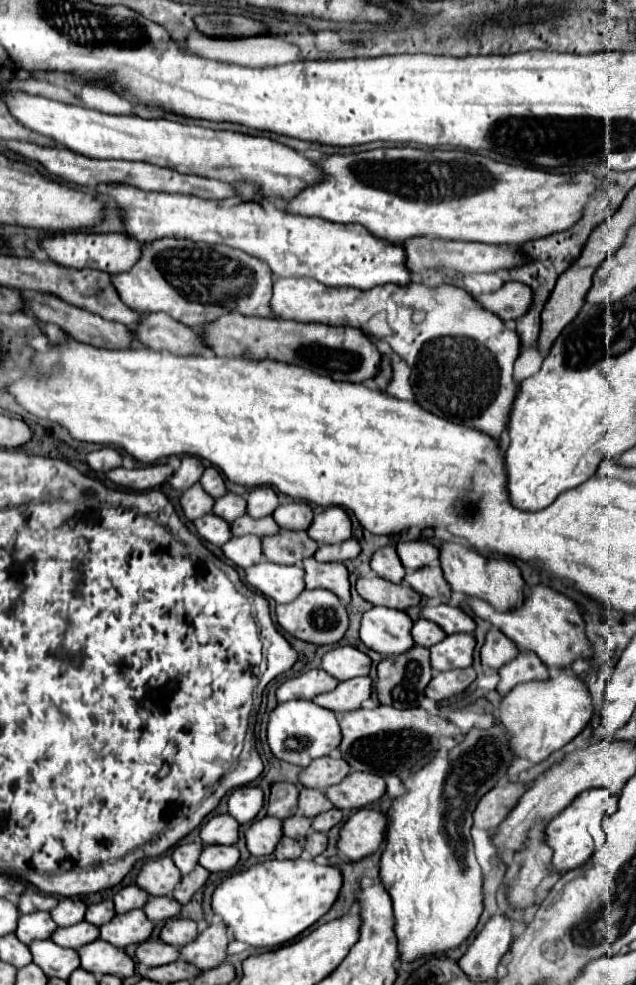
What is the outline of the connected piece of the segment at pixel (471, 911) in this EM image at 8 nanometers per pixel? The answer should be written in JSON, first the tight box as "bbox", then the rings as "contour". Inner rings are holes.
{"bbox":[380,723,516,961],"contour":[[[500,723],[488,729],[470,729],[446,755],[434,755],[422,769],[402,779],[404,793],[392,801],[386,829],[386,849],[380,859],[380,879],[392,897],[394,933],[400,945],[400,961],[414,961],[422,955],[448,951],[460,945],[476,927],[482,913],[482,871],[470,837],[472,811],[502,777],[516,755],[510,749],[510,735]]]}

